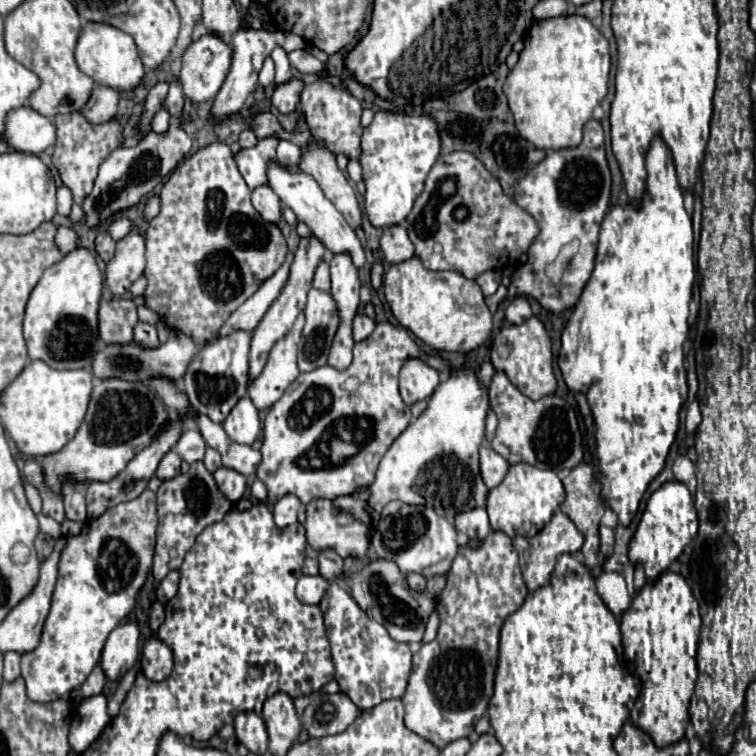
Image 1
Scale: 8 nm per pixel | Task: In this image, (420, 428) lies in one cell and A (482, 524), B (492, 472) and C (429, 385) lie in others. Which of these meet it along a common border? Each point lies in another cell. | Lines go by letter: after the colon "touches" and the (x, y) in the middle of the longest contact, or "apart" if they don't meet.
A: touches (467, 511)
B: touches (479, 468)
C: touches (434, 391)

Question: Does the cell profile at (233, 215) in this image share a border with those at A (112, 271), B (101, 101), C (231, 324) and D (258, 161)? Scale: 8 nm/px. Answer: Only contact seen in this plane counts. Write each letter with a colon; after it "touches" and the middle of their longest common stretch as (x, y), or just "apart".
A: touches (144, 254)
B: apart
C: touches (253, 293)
D: touches (241, 173)

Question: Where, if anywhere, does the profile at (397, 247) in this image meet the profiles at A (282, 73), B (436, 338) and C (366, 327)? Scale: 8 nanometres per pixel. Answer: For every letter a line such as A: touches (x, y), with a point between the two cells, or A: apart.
A: apart
B: touches (403, 261)
C: apart

